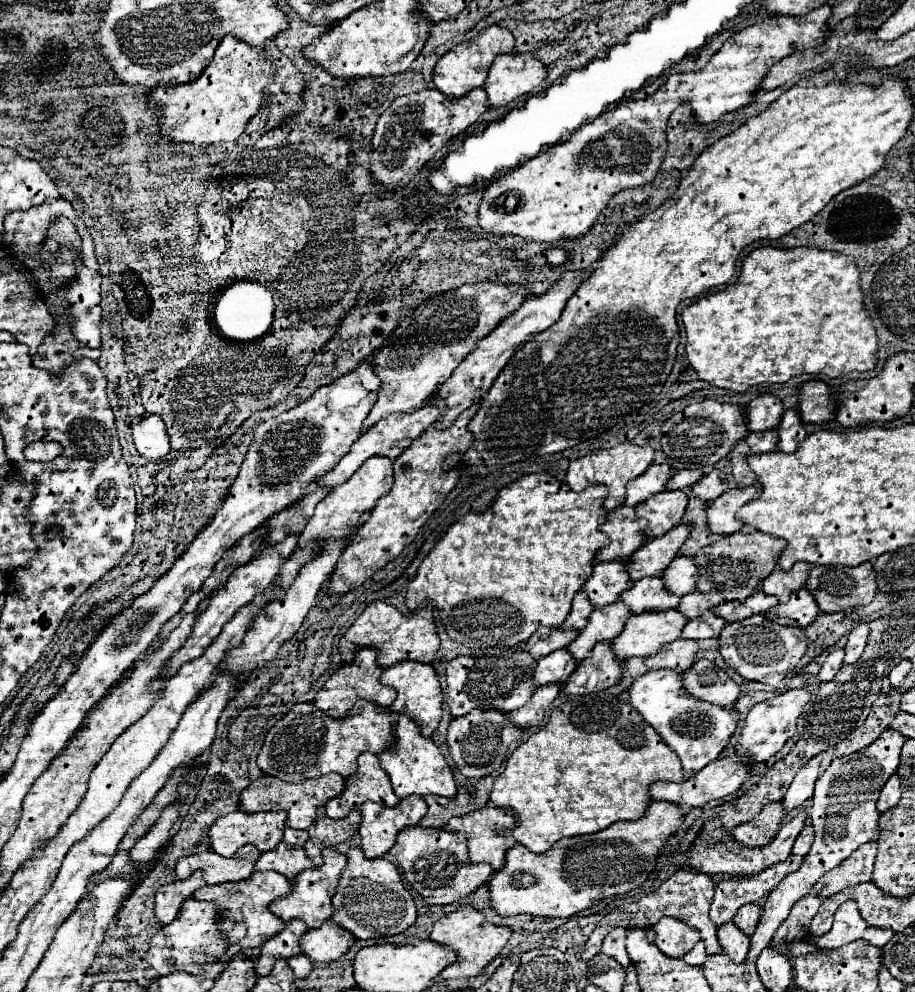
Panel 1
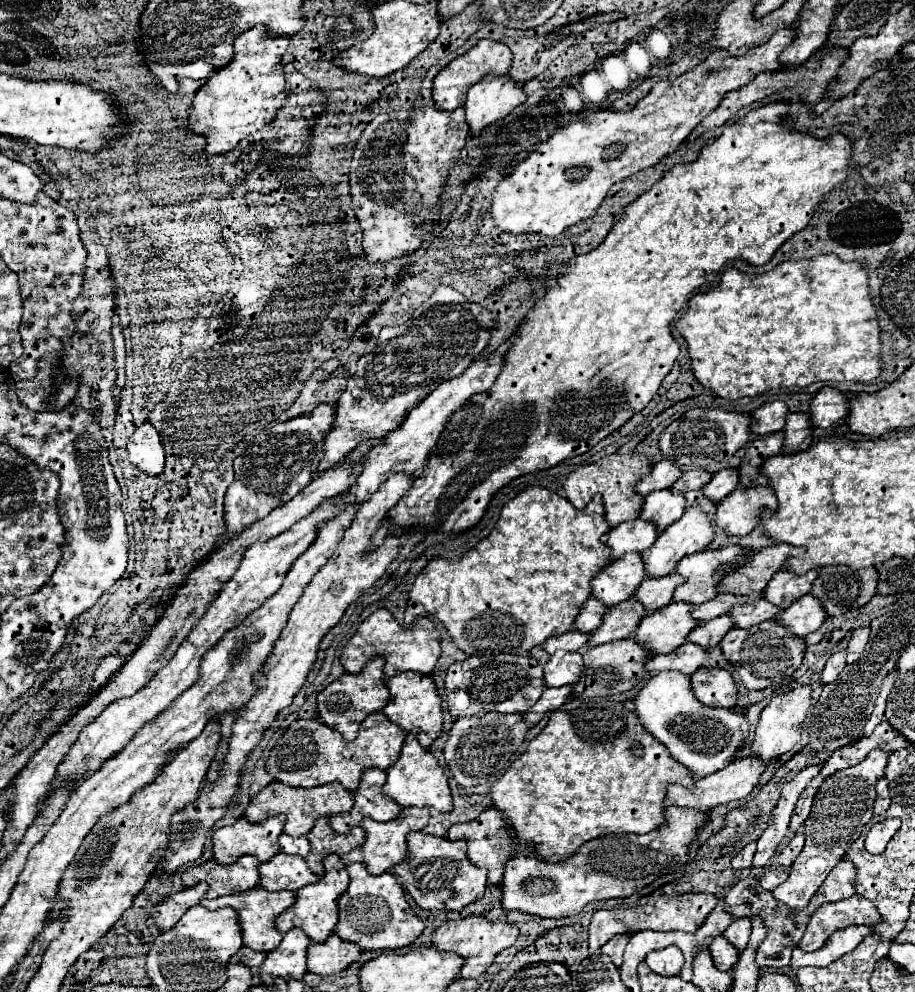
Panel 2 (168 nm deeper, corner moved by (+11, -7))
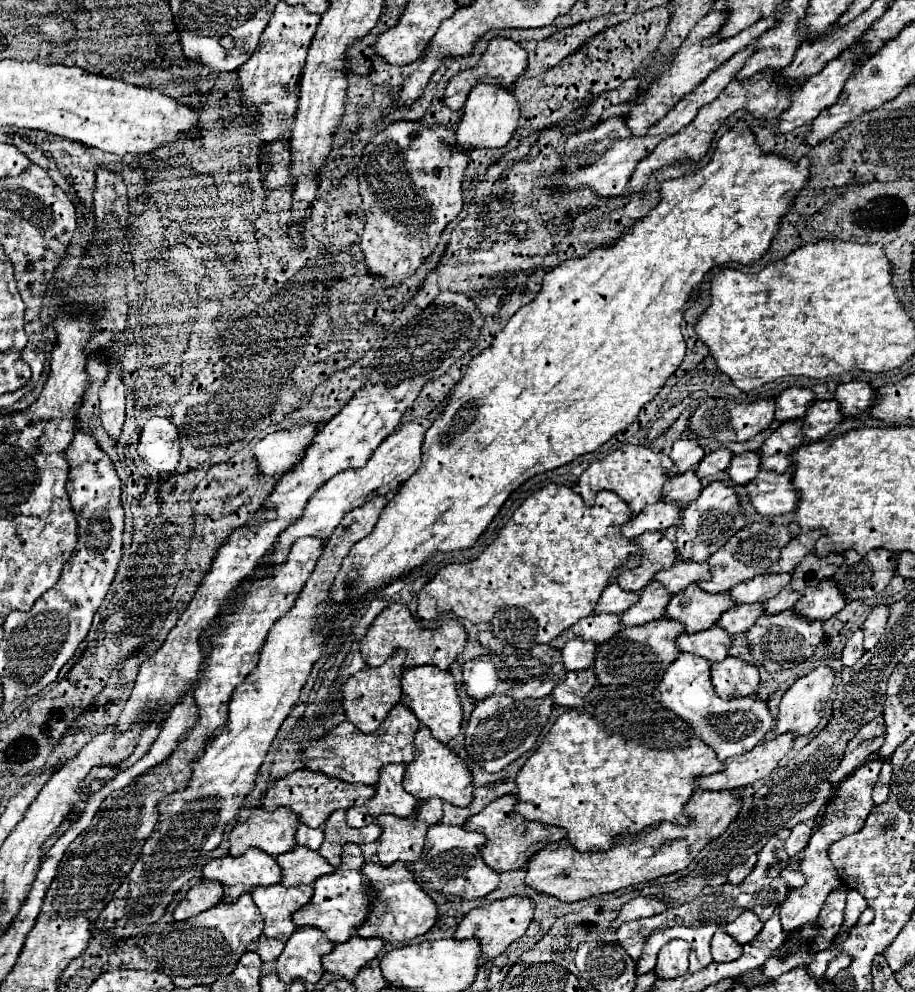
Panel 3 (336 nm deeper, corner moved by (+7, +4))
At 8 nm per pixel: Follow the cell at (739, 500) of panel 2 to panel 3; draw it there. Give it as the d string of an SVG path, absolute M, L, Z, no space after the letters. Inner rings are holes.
M760 470L758 476L746 486L746 496L750 504L762 516L786 514L796 508L798 494L792 488L792 470L786 474L776 474L768 470Z

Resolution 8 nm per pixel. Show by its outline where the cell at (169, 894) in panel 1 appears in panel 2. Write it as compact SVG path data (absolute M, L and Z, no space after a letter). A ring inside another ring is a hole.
M198 883L192 889L182 889L180 893L170 895L168 899L164 899L162 903L158 903L154 907L154 913L152 913L154 923L162 931L172 929L190 907L200 905L200 901L206 897L206 891L208 891L208 885L206 883Z

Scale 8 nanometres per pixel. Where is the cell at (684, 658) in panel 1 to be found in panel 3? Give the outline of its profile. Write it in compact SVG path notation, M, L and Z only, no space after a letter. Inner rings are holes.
M712 626L696 634L680 634L676 638L676 648L680 648L680 652L702 656L708 662L720 662L728 656L730 634L718 626Z

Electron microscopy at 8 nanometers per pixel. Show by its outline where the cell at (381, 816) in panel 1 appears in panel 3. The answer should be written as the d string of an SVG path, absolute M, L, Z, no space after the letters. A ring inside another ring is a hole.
M432 798L420 802L416 808L416 816L400 818L400 816L378 816L376 824L382 828L378 858L382 866L390 866L394 862L414 862L420 858L424 848L424 836L428 826L438 824L442 818L442 800Z

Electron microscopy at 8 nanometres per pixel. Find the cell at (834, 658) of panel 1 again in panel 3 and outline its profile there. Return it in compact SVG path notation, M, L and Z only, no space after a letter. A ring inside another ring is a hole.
M856 630L856 632L850 636L850 640L846 642L846 646L844 646L844 650L842 650L842 664L844 664L844 666L852 666L852 664L864 654L862 638L864 638L862 630Z

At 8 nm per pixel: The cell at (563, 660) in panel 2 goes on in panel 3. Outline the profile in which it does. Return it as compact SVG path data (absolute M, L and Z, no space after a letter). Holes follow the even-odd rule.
M572 638L566 642L566 646L560 652L562 652L562 662L564 662L566 672L584 670L584 668L592 668L594 664L596 644L586 642L582 638Z

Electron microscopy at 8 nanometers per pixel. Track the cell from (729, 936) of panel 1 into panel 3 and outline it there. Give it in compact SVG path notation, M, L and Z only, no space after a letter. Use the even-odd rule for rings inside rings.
M718 930L712 938L712 958L714 962L732 962L742 956L742 946L732 940L724 930Z

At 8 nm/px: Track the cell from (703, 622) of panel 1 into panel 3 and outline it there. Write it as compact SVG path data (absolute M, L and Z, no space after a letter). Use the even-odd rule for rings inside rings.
M742 604L742 606L734 606L728 612L724 612L724 616L720 616L720 620L716 622L716 626L724 628L728 634L738 634L738 632L746 632L756 618L764 612L764 604Z

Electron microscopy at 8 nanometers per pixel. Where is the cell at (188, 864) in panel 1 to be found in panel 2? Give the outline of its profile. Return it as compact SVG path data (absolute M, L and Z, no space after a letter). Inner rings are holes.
M248 855L240 857L232 865L220 865L212 859L198 867L186 869L182 873L182 883L184 887L194 887L196 883L206 881L210 885L208 899L218 899L222 895L234 895L258 887L260 885L258 865L260 865L258 859Z

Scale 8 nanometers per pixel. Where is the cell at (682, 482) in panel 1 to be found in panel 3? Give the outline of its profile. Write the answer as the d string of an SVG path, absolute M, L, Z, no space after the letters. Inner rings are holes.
M726 448L716 450L716 452L710 452L696 466L696 476L698 478L704 478L704 476L712 476L712 474L724 472L730 466L730 460L732 460L732 452L726 450Z

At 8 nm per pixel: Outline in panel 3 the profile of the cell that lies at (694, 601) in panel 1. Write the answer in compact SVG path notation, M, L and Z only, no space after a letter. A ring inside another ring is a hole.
M762 574L744 584L736 584L736 588L730 588L728 594L736 604L766 602L768 598L776 596L782 588L786 588L788 582L790 574Z

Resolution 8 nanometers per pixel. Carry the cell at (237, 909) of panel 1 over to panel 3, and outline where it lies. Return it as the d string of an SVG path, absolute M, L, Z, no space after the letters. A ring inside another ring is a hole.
M272 884L252 888L250 896L264 916L264 934L268 938L286 942L296 930L290 916L312 898L312 886L284 888L282 884Z

